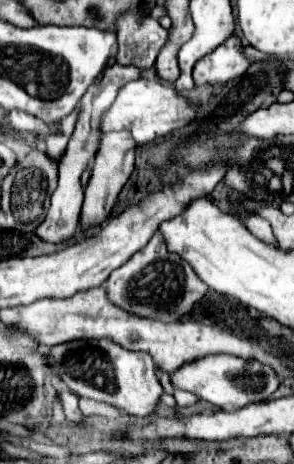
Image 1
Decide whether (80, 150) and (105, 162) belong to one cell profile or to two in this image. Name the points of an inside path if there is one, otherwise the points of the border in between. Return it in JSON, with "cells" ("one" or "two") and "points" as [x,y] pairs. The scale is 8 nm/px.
{"cells":"two","points":[[90,166],[93,164],[96,152],[99,150],[100,136]]}

